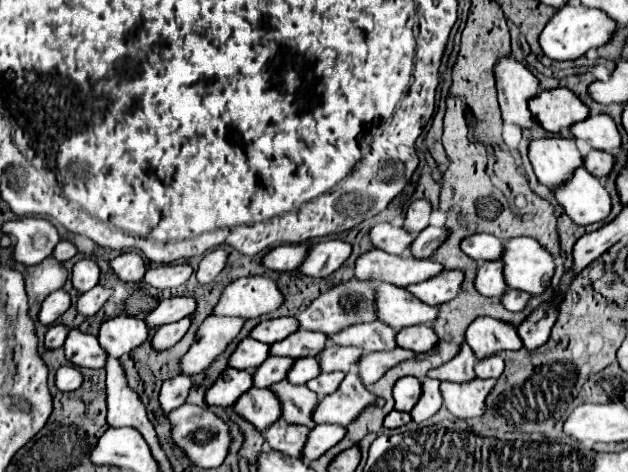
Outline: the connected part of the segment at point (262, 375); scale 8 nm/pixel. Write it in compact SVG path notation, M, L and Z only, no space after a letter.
M270 356L264 364L260 364L260 368L256 368L256 376L254 376L254 386L256 388L268 388L272 384L278 384L282 380L286 380L288 370L294 366L296 360L292 358L280 358L280 356Z

